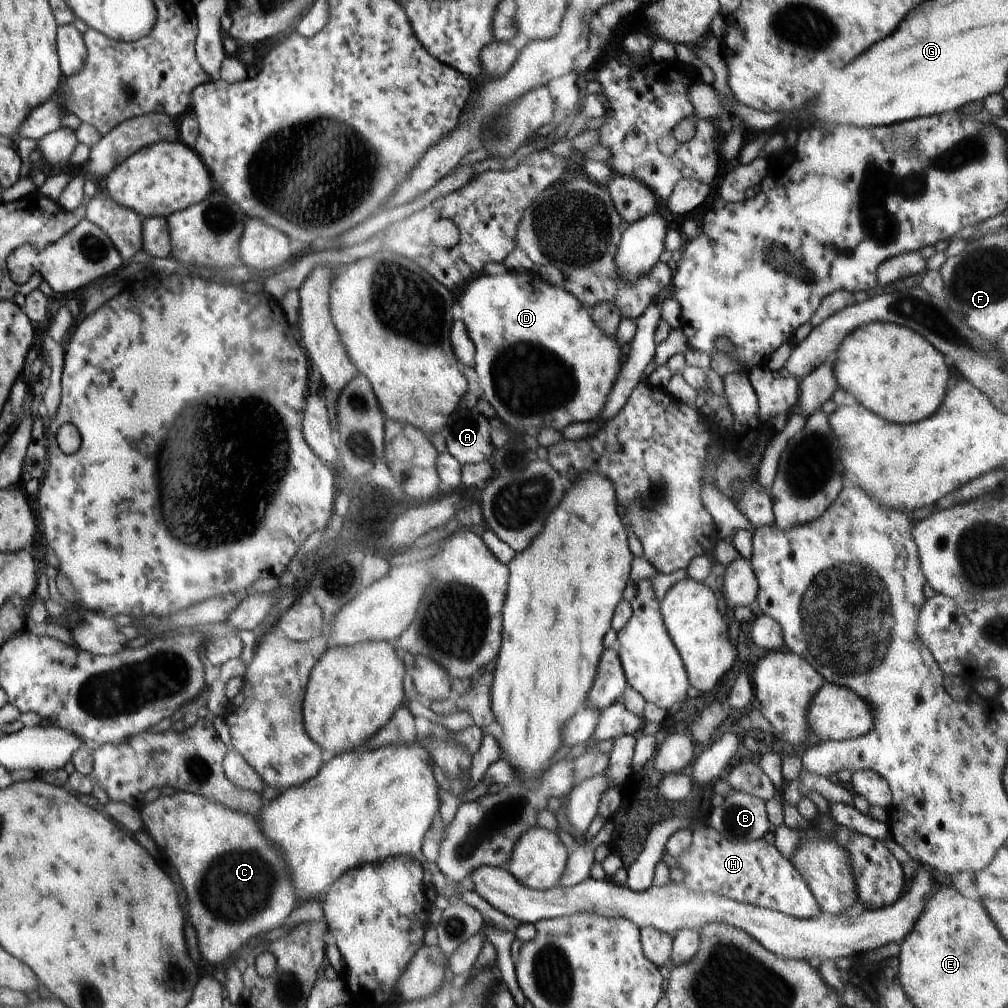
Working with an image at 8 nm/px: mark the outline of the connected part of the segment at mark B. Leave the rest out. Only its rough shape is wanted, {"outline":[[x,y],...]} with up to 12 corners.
{"outline":[[733,790],[708,818],[726,840],[773,830],[762,798]]}

